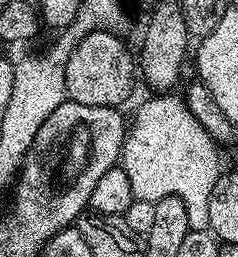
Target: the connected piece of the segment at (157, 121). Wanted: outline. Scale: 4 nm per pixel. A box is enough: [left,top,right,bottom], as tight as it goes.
[120,94,220,232]

